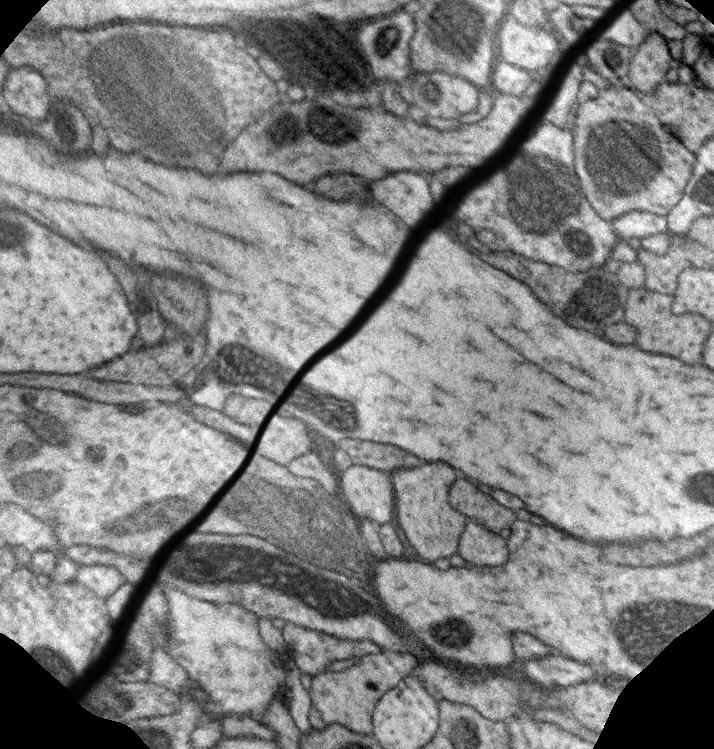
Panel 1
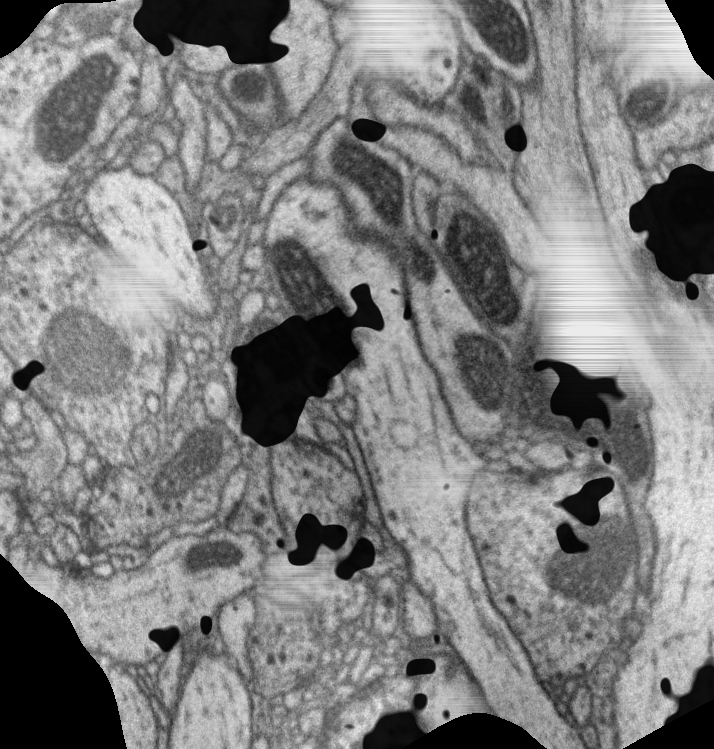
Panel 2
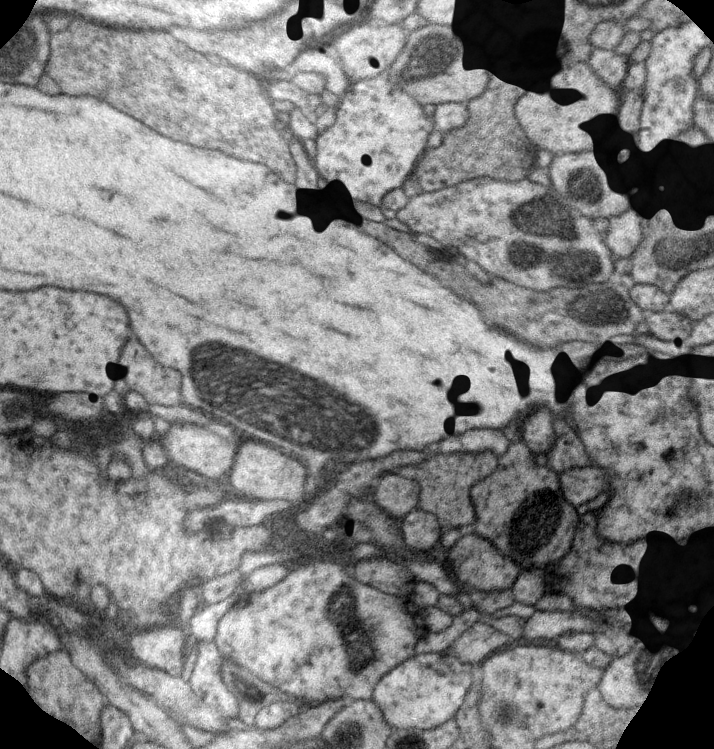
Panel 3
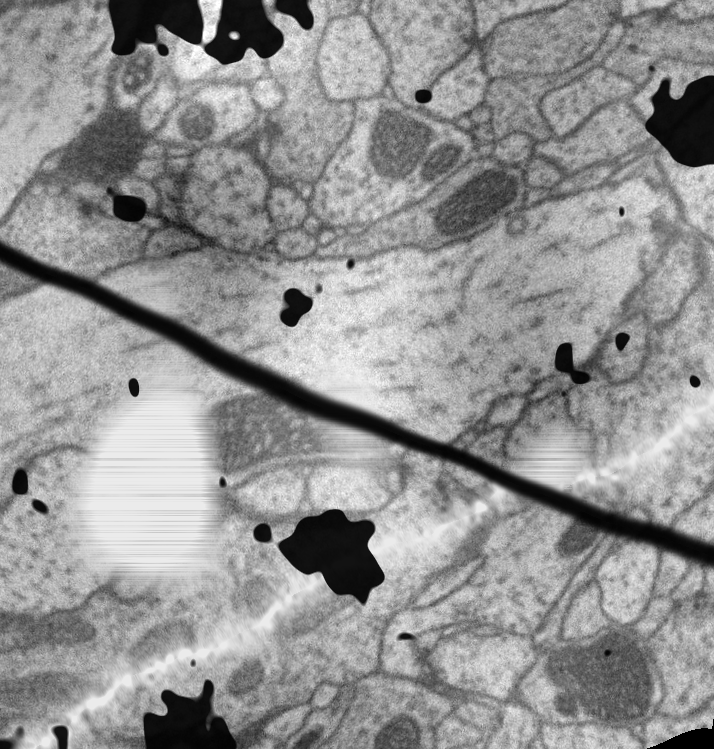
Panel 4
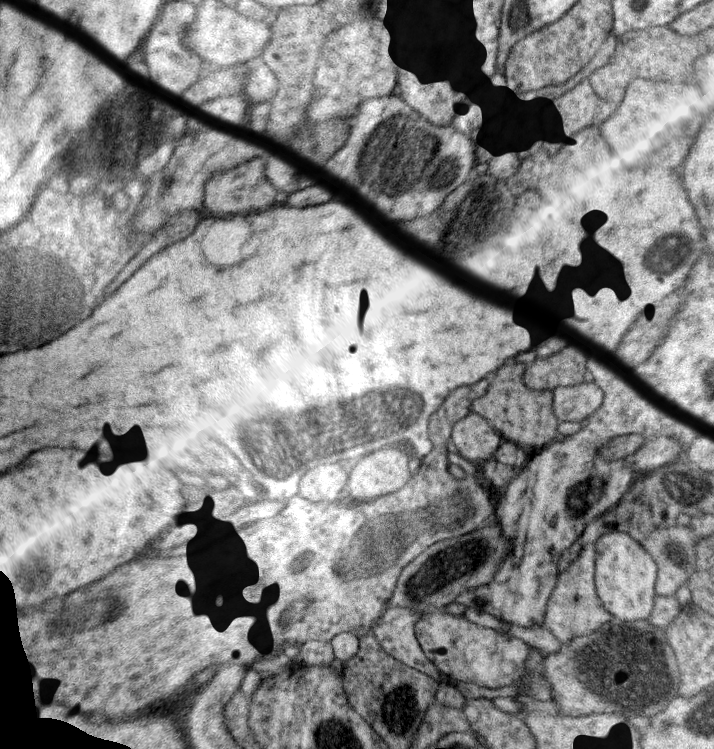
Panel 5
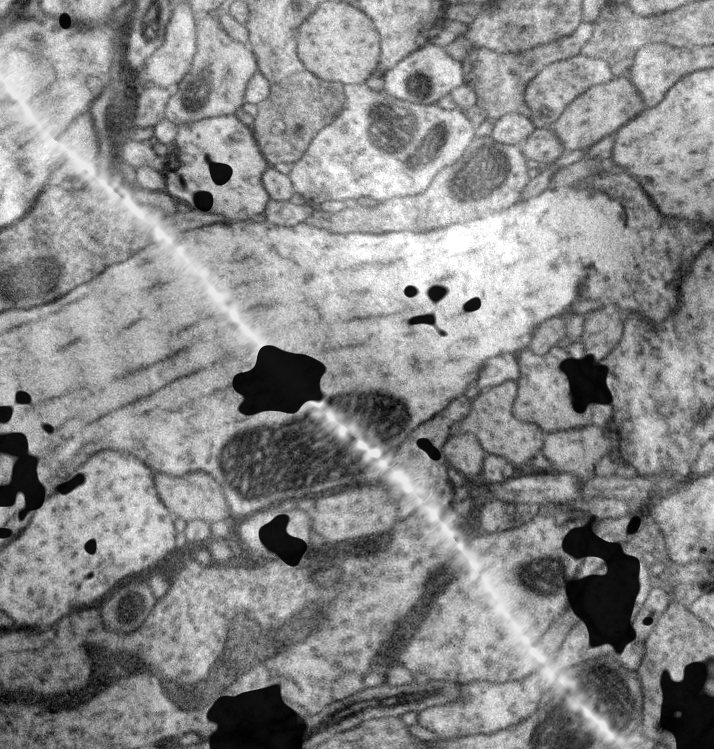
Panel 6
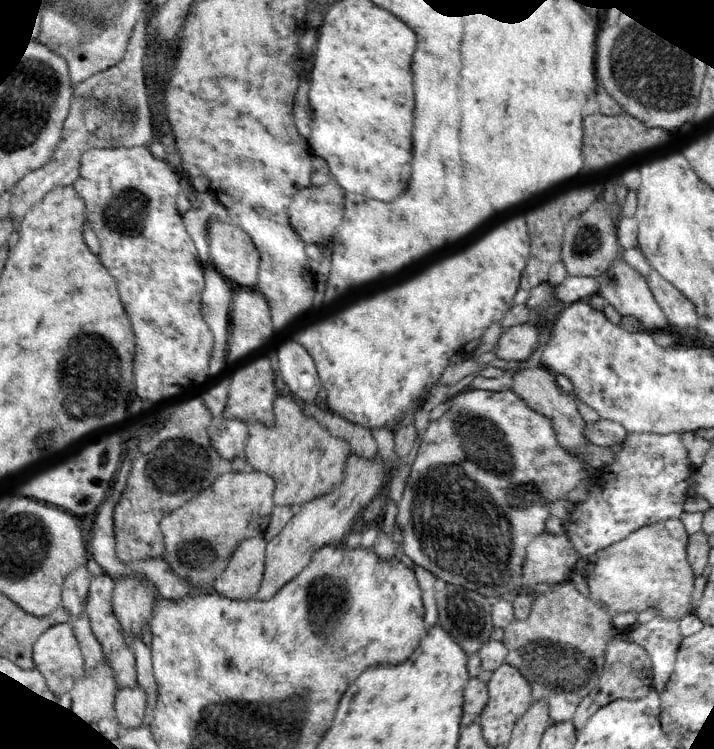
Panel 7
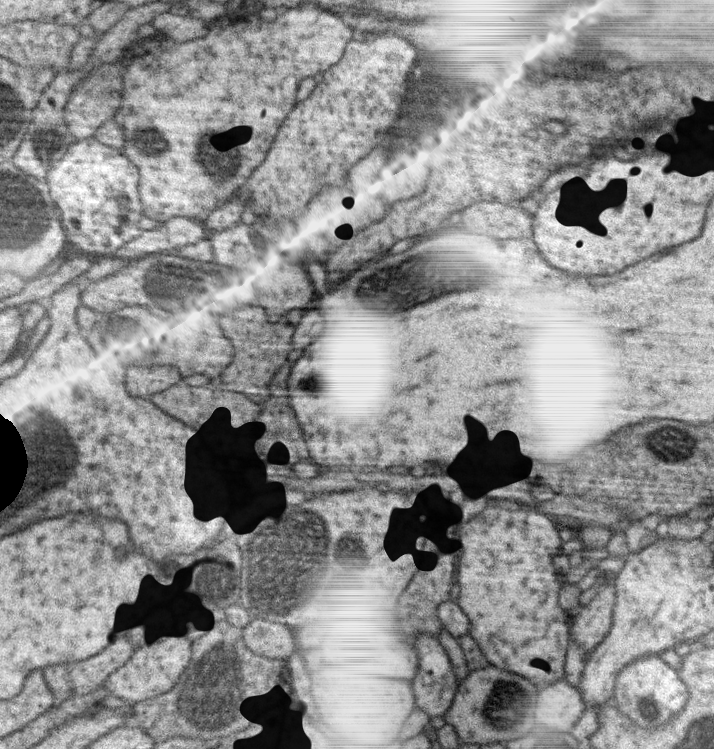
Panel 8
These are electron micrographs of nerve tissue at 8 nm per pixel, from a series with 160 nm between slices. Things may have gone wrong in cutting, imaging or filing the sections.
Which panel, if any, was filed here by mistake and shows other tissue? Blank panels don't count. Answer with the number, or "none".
2

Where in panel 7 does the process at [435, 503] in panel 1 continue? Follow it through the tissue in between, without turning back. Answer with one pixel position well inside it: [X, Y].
[302, 458]

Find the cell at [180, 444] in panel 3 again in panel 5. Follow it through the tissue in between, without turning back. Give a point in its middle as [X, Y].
[323, 484]

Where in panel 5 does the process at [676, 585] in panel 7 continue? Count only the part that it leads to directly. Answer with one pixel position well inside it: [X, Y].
[357, 68]

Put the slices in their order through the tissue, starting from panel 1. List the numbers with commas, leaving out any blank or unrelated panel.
1, 5, 4, 6, 3, 8, 7

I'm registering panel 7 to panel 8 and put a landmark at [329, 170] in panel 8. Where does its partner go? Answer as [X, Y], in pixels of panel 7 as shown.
[182, 289]

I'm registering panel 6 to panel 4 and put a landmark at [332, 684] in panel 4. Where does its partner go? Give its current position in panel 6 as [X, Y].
[307, 712]

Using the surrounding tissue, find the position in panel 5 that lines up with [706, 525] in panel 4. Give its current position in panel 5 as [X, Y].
[704, 465]

